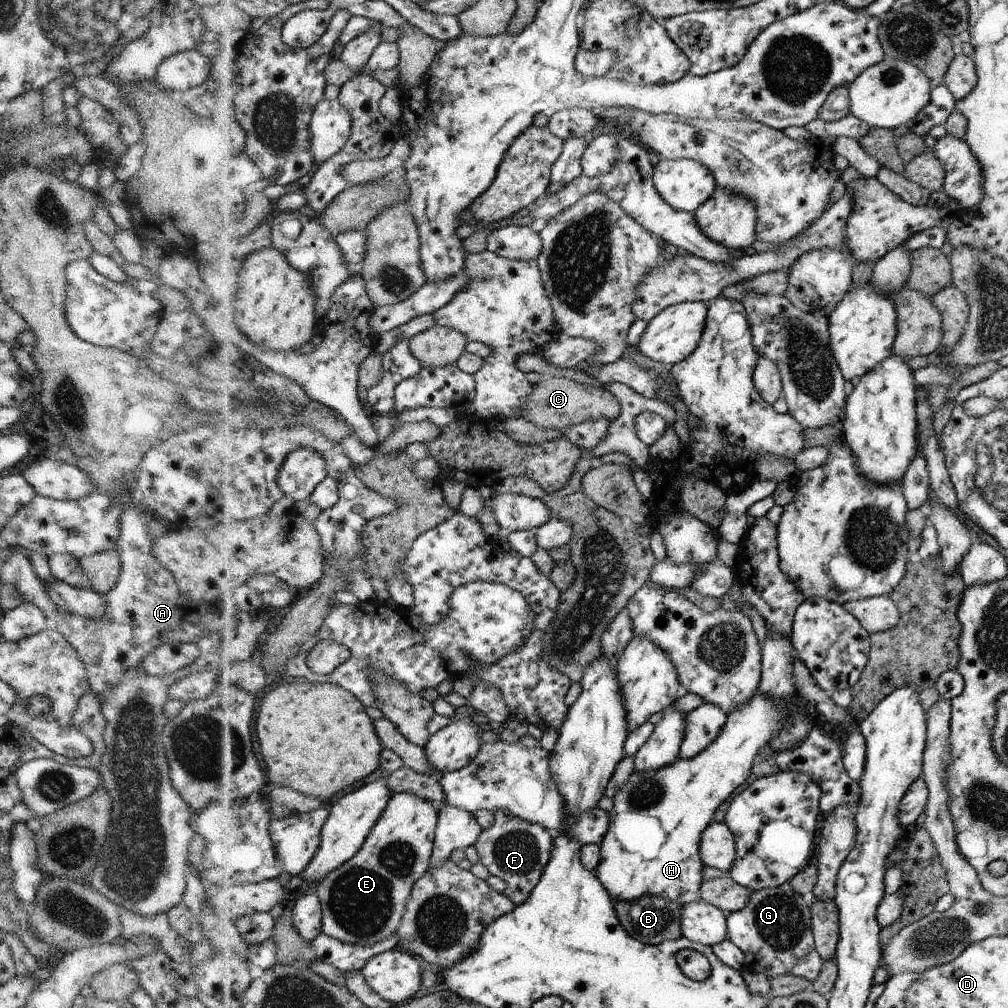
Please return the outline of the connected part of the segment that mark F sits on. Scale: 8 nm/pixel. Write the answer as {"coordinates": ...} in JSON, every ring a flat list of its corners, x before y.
{"coordinates":[[496,810,494,820,490,828,482,830,474,848,488,872,506,882,504,894,517,906,529,900,530,893,544,876,545,866,553,854,554,833,540,824,524,822,506,810]]}

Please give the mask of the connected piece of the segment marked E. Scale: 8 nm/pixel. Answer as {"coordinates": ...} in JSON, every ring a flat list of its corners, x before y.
{"coordinates":[[412,792,395,794,362,850,315,886,323,904,324,933,350,944,376,946,399,932,417,882,433,866,441,810]]}

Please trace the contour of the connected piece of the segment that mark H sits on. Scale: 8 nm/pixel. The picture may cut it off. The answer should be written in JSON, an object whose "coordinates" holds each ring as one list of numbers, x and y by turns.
{"coordinates":[[798,693,794,694,794,698,790,702,776,702,774,698,770,698,768,694,758,694,748,704,742,704,740,708,732,710,728,715,728,720,726,721,726,726,722,729,722,734,709,746,704,752,698,754,697,757,686,759,681,759,678,757,678,760,674,764,669,764,660,768,660,770,646,770,644,774,640,772,633,772,626,782,624,782,624,788,618,790,618,794,612,798,614,802,614,808,607,812,611,819,609,832,606,833,605,840,599,844,600,848,600,862,596,866,596,870,593,871,598,877,598,882,602,883,602,886,606,887,606,890,609,891,610,898,616,902,621,900,622,902,628,902,628,900,638,900,642,896,660,896,660,898,666,898,670,902,676,902,676,904,686,904,688,902,696,902,701,900,701,885,704,884,702,879,702,868,704,868,705,863,701,859,701,840,704,836,704,832,709,828,710,822,714,820,718,809,721,807,722,802,730,801,732,796,739,791,739,789,744,787,744,784,748,781,750,773,753,770,753,762,756,760,757,755,764,751,764,747,768,745,776,736,780,734,782,730,782,725,785,725,786,722,789,722,790,718,796,718,796,716,802,716,802,714,811,713,812,709,804,702,802,696,798,696]]}

